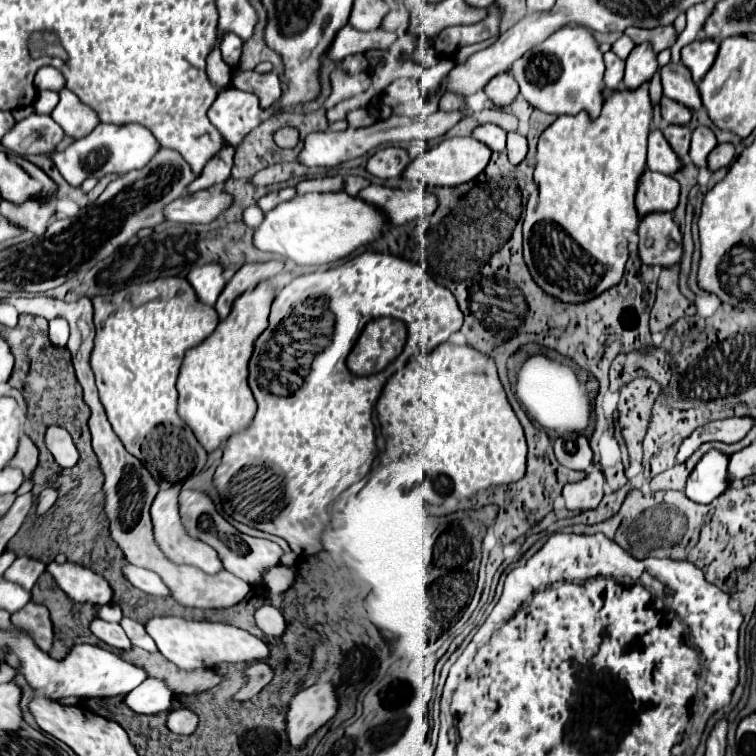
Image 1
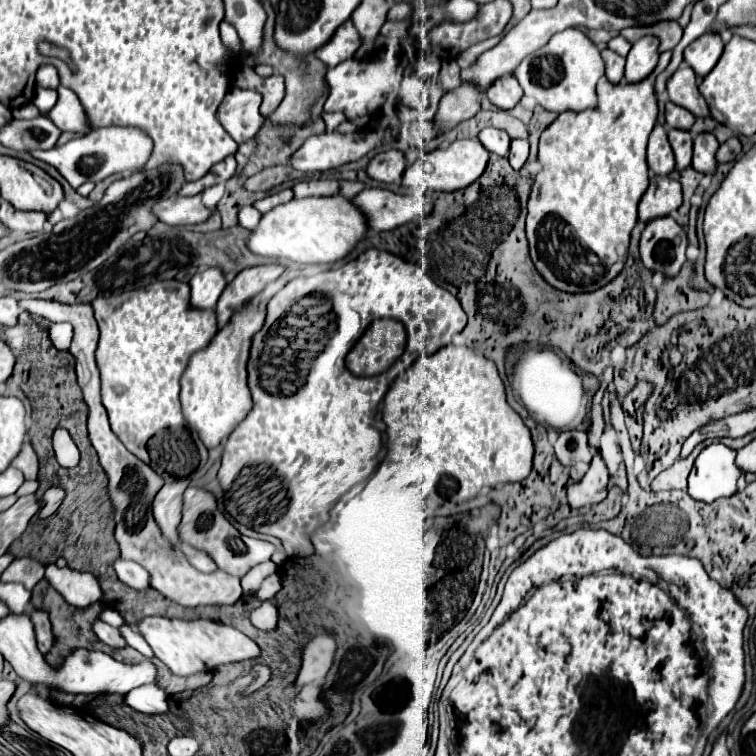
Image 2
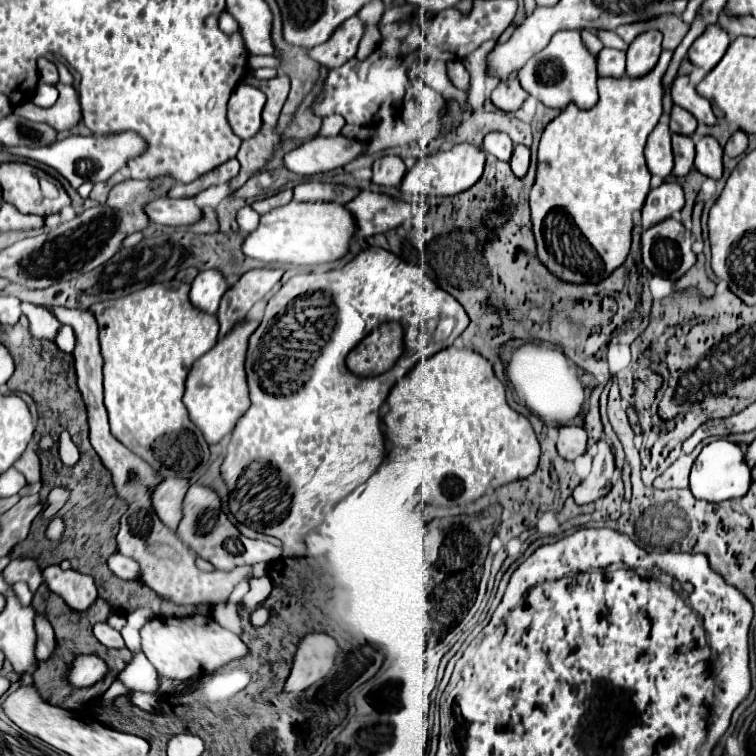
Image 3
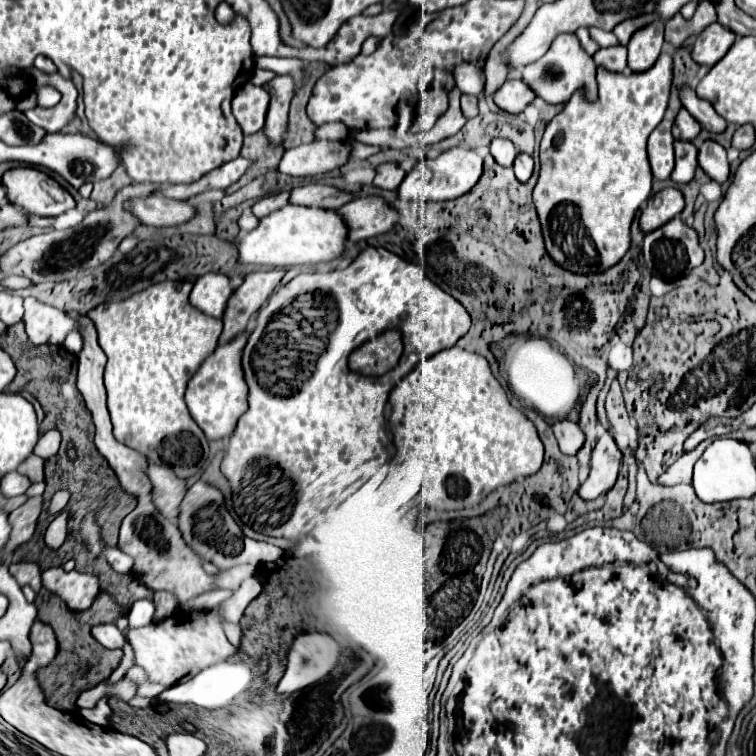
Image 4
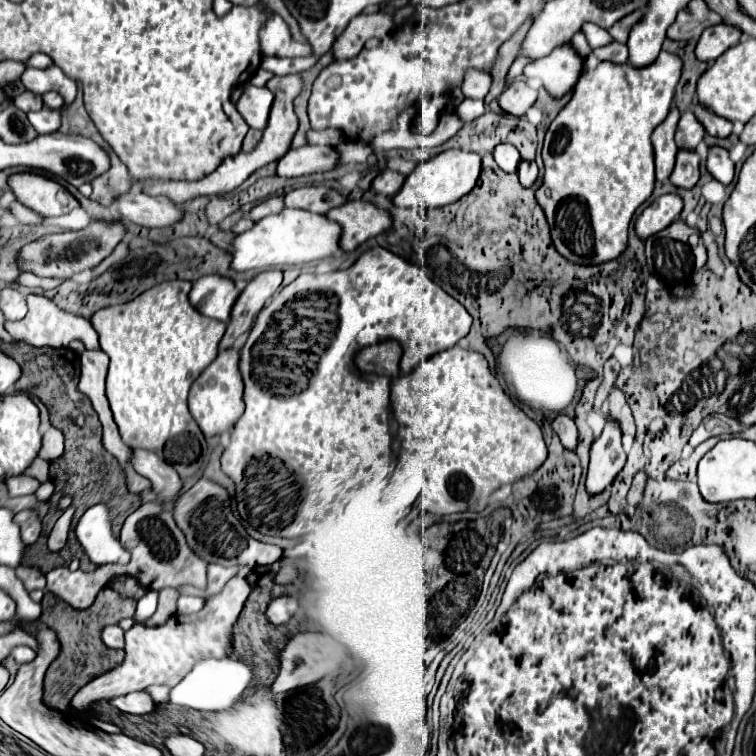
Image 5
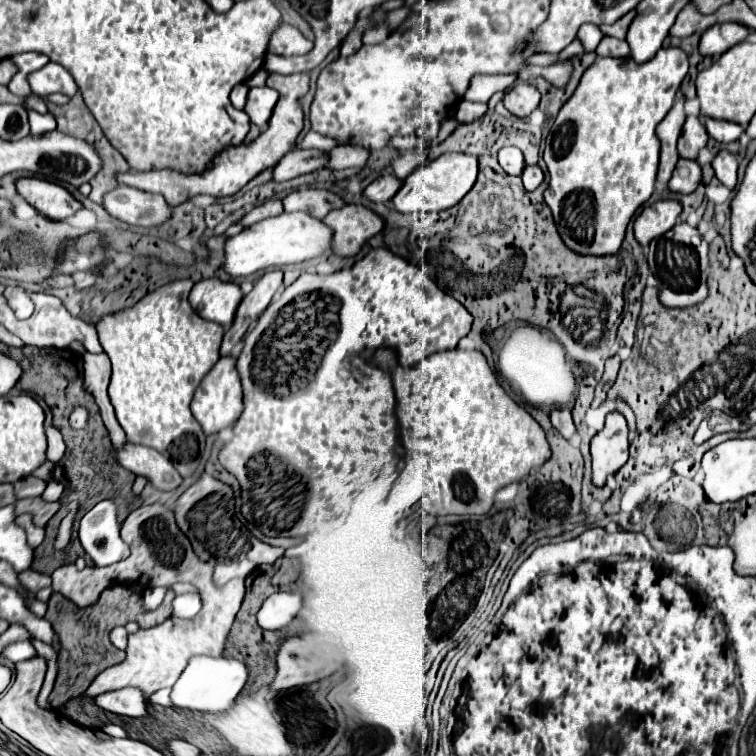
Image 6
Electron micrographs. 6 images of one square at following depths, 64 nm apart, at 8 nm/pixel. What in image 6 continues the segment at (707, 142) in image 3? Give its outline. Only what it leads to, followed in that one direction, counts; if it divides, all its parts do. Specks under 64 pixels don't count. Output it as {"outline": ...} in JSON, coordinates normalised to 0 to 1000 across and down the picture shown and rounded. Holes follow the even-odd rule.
{"outline":[[[955,198],[944,212],[942,212],[942,220],[944,220],[944,228],[947,228],[947,235],[966,251],[974,249],[976,243],[976,212],[974,206],[968,206],[966,201]]]}

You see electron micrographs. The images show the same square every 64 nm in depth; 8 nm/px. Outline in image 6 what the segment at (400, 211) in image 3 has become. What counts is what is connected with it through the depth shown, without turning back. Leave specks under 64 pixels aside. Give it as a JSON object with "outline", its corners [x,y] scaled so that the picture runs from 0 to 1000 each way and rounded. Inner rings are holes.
{"outline":[[[458,270],[450,278],[439,278],[426,294],[437,304],[442,304],[442,310],[439,310],[439,333],[447,336],[447,339],[468,339],[468,336],[474,336],[479,323],[487,315],[492,315],[495,310],[500,310],[505,304],[505,299],[508,299],[503,286],[489,280],[484,272],[468,272],[468,270]]]}

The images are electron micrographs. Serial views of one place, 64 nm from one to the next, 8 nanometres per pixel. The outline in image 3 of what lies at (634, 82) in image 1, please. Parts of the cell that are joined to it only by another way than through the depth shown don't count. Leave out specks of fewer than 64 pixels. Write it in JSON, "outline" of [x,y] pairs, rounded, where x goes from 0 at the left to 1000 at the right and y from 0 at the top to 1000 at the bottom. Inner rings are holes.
{"outline":[[[857,40],[844,45],[839,56],[831,61],[831,79],[828,79],[828,101],[852,101],[857,98],[876,69],[876,42]]]}

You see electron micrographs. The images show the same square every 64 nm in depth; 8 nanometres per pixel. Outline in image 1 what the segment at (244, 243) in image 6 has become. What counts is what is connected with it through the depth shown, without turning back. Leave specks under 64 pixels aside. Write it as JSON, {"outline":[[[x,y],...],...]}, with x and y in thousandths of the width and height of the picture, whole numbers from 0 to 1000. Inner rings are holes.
{"outline":[[[458,254],[402,257],[352,280],[349,294],[336,304],[336,325],[347,333],[386,341],[397,352],[423,352],[458,341],[471,328],[492,320],[503,312],[505,299],[503,286],[497,286],[487,270]]]}

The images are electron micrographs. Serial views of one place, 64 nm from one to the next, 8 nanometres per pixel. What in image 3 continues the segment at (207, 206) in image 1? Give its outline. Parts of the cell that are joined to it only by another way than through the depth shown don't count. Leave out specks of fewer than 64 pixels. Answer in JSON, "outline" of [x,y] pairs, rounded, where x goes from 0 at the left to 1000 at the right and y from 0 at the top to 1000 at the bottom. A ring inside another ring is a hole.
{"outline":[[[206,262],[190,272],[193,286],[204,296],[217,296],[217,299],[246,299],[257,296],[265,291],[267,278],[257,270],[257,262]]]}

